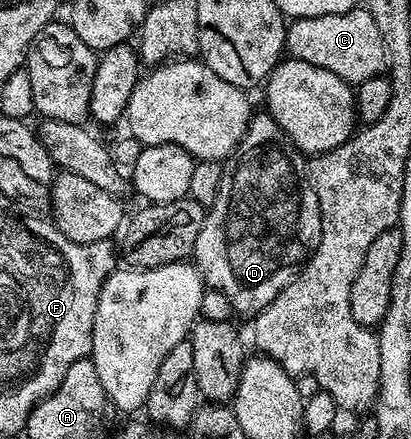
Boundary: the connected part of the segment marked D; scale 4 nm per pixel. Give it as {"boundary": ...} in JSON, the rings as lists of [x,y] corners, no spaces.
{"boundary":[[[260,111],[252,116],[247,133],[239,142],[233,157],[235,166],[229,165],[231,163],[223,165],[217,199],[206,210],[207,218],[199,225],[193,261],[202,273],[204,282],[210,288],[224,293],[236,314],[254,315],[277,299],[279,292],[306,262],[312,252],[313,242],[319,235],[321,211],[315,189],[307,175],[304,158],[270,113]]]}

